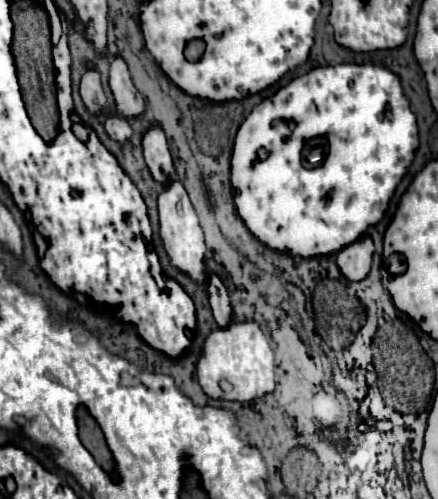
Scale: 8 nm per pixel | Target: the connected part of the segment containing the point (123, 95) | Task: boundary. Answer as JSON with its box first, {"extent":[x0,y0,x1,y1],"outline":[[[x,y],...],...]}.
{"extent":[110,57,144,119],"outline":[[[116,57],[110,65],[110,89],[114,93],[116,109],[122,113],[122,117],[134,119],[144,113],[144,97],[134,87],[128,67],[120,57]]]}

